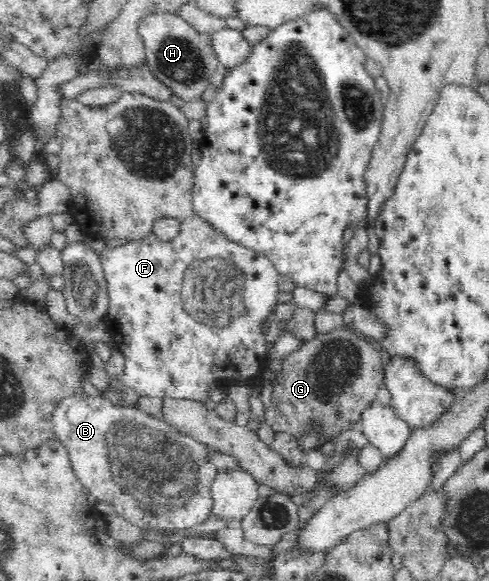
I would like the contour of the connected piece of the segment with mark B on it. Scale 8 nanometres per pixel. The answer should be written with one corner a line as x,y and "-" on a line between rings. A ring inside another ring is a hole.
85,393
63,399
54,410
52,419
54,422
54,434
58,441
67,447
74,471
78,479
86,487
93,500
110,501
119,496
121,490
117,486
111,472
111,460
109,460
109,446
107,446
107,434
115,428
115,420
111,420
111,412
117,412
113,403
98,394
88,396

